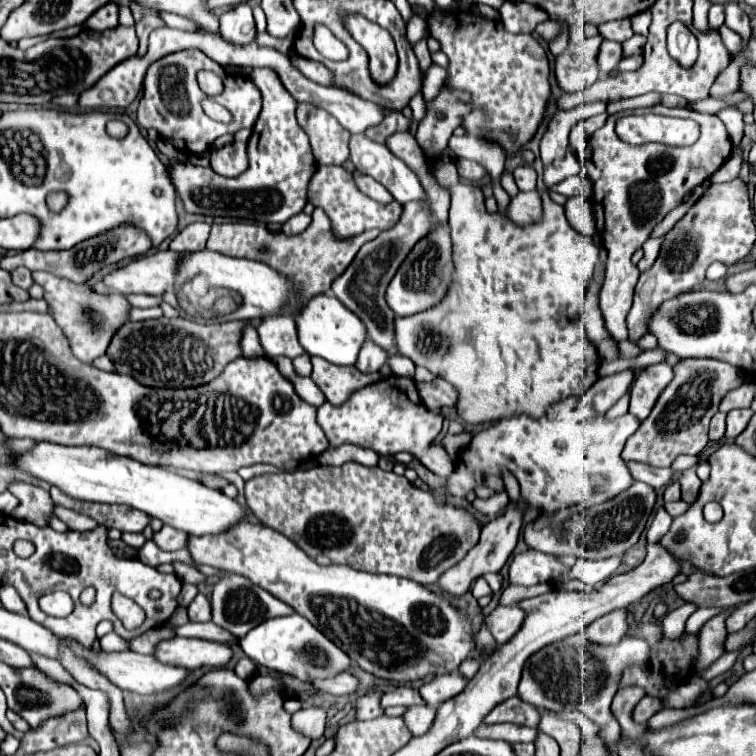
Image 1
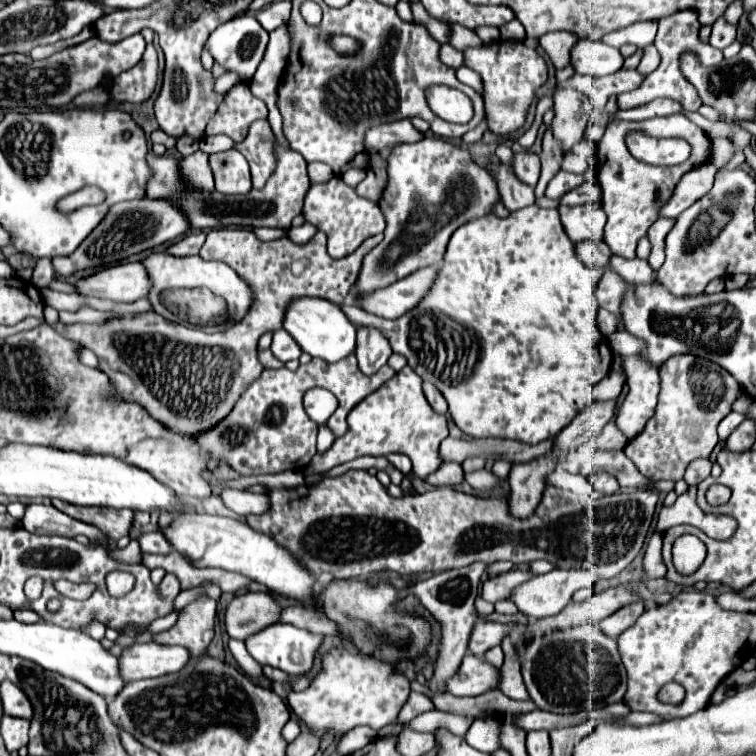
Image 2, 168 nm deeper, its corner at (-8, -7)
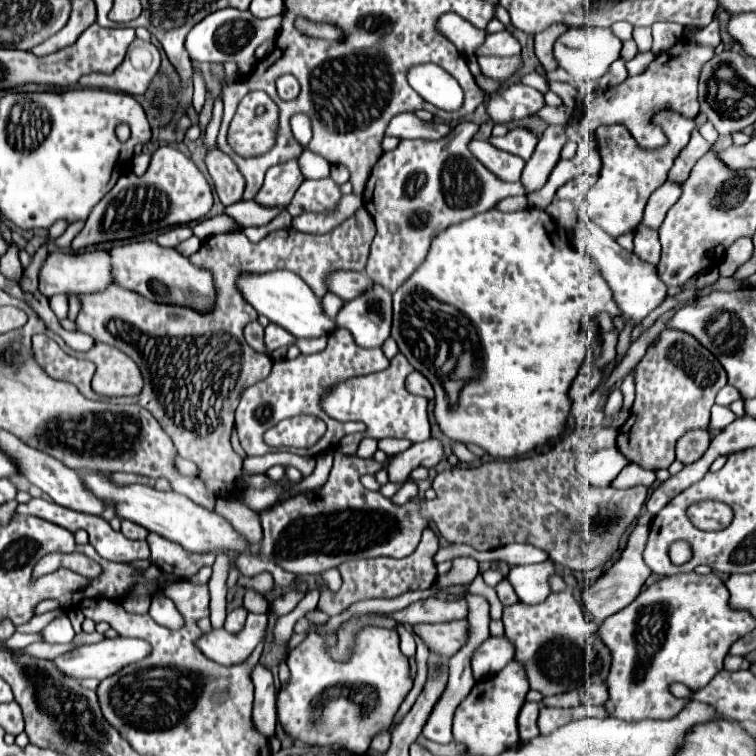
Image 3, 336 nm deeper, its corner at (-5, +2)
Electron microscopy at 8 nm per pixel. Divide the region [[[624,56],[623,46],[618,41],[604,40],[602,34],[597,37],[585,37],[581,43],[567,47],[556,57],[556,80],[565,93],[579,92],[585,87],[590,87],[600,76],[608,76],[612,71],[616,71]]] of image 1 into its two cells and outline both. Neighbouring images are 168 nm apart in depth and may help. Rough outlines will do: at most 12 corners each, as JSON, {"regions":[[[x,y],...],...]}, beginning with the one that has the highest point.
{"regions":[[[602,34],[585,37],[556,57],[565,93],[600,78]],[[604,40],[598,55],[600,76],[616,71],[625,52]]]}

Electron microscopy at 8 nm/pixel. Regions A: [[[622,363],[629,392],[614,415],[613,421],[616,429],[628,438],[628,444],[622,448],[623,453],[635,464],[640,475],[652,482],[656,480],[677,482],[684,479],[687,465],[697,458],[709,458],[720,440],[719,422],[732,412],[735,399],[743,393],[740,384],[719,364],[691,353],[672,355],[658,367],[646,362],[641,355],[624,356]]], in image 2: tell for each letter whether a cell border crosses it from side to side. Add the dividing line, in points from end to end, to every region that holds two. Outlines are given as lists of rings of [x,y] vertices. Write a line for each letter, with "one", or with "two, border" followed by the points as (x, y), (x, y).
A: two, border (658, 367), (659, 391), (654, 411), (642, 428), (628, 441)

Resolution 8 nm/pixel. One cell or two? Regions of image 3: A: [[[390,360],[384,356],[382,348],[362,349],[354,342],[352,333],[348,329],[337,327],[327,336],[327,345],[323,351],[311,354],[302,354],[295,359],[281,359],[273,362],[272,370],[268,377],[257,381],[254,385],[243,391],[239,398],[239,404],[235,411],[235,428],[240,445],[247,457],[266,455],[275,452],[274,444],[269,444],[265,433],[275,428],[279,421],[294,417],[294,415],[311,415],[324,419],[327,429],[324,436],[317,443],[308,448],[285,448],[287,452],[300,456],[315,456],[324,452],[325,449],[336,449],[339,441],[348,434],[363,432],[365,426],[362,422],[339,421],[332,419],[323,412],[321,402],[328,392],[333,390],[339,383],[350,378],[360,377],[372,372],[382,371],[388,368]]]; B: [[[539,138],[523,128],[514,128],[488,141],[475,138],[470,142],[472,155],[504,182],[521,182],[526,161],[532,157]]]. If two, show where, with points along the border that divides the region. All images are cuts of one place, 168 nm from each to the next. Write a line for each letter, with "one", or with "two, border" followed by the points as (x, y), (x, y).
A: one
B: two, border (488, 141), (497, 148), (520, 156), (525, 161)

